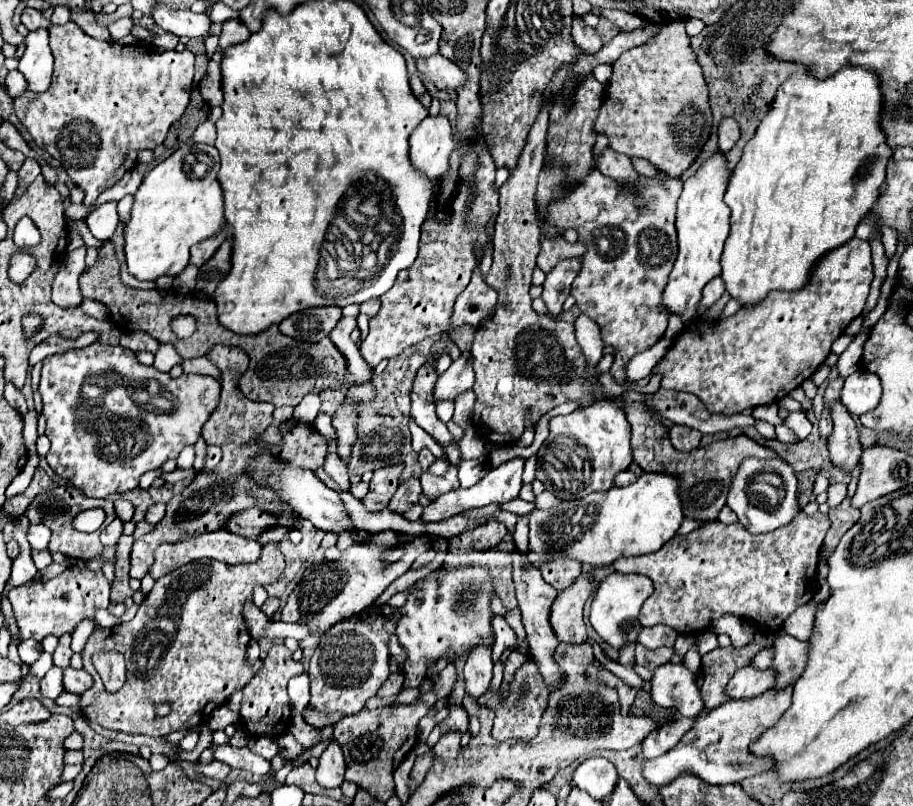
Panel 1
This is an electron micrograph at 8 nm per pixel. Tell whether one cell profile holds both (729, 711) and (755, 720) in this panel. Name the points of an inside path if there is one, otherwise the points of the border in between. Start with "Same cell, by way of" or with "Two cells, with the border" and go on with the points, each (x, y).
Same cell, by way of (743, 714)

